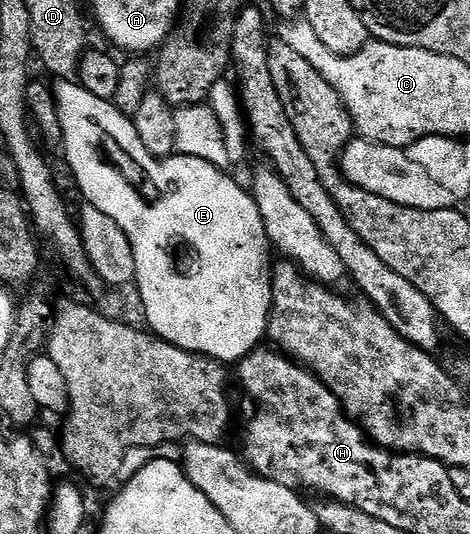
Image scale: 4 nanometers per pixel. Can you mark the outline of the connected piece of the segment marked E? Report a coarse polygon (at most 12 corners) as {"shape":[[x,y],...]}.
{"shape":[[76,79],[52,96],[151,334],[239,364],[273,252],[227,170],[155,159]]}

